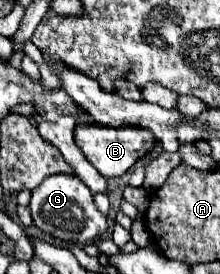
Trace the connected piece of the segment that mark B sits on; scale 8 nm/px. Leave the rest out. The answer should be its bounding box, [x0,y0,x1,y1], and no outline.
[74,122,157,178]

